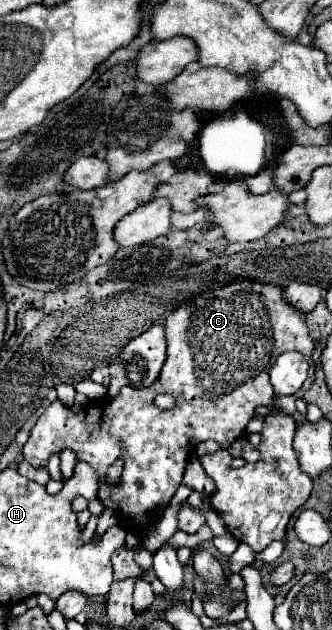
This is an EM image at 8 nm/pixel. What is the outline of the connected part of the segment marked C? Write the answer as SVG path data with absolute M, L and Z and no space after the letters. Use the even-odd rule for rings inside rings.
M233 280L225 286L213 288L185 302L171 316L167 316L165 336L167 336L167 360L159 378L149 388L123 386L115 400L103 400L101 413L100 408L95 404L87 404L79 414L73 414L67 406L55 400L39 416L27 444L23 446L23 460L27 460L33 466L45 466L53 452L59 452L61 448L71 448L77 454L77 460L85 460L97 470L101 480L107 480L105 472L123 454L125 466L123 466L121 482L117 486L109 486L107 482L101 482L99 500L105 506L113 508L121 516L123 524L137 524L141 528L145 528L151 522L151 512L157 506L169 504L177 486L183 480L187 458L193 454L197 444L201 444L207 438L213 438L221 448L229 448L237 438L243 436L247 422L253 418L257 406L277 406L289 416L293 416L295 400L303 398L303 394L313 384L313 370L309 370L305 384L293 396L277 396L271 388L271 382L269 382L271 358L287 350L297 350L311 362L311 352L313 352L311 330L305 324L303 314L285 300L283 288L273 284ZM161 392L169 392L177 398L175 408L161 410L153 404L153 398Z

